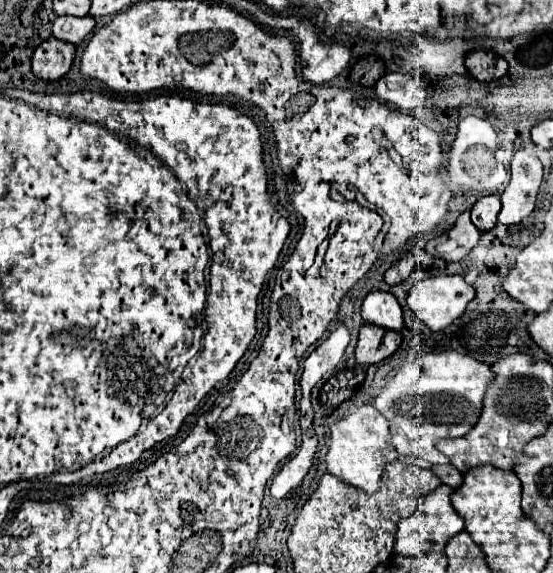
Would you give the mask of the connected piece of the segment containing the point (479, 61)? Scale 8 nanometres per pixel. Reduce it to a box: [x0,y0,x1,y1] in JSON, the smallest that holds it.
[465,49,507,81]

